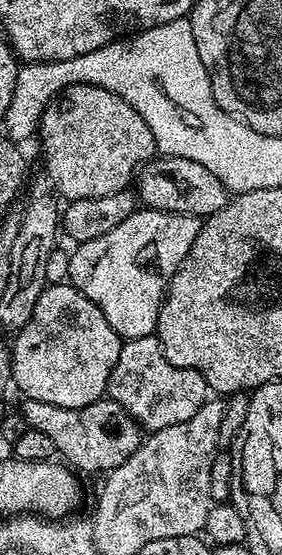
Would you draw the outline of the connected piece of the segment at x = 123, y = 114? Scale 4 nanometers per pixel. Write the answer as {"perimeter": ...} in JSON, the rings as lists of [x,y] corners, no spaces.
{"perimeter":[[[74,85],[49,102],[37,137],[43,140],[43,165],[54,192],[67,201],[124,192],[157,153],[149,123],[121,95],[96,85]]]}

